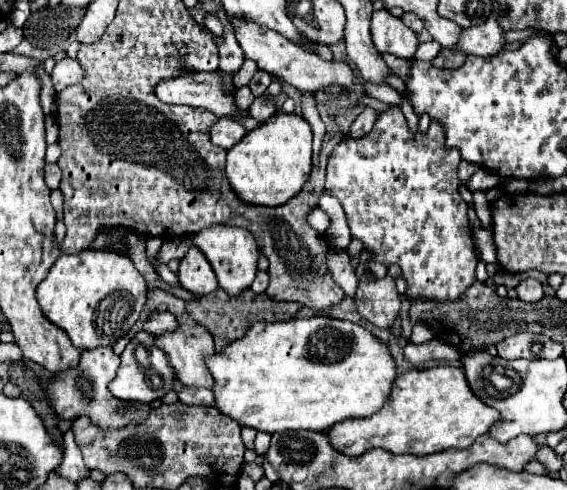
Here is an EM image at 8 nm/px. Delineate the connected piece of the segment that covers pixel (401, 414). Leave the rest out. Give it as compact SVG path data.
M436 366L428 370L412 370L406 374L398 374L398 380L394 382L390 400L378 410L376 414L368 418L352 418L346 422L338 422L330 428L330 444L344 452L344 454L364 454L370 448L384 448L394 454L416 454L426 456L434 452L444 452L450 448L462 450L468 448L478 436L488 434L490 426L498 422L498 410L492 406L486 406L466 382L466 374L462 368L454 366Z

